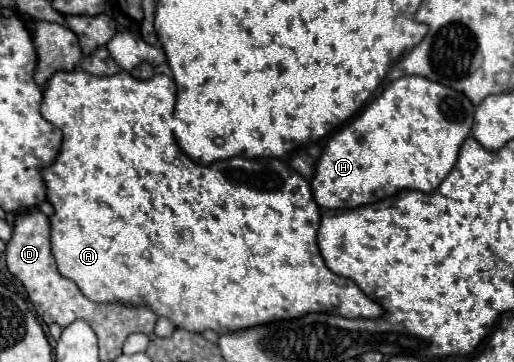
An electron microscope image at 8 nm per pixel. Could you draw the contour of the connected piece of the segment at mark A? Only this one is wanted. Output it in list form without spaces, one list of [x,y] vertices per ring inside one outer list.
[[[82,69],[74,71],[56,71],[46,83],[44,99],[42,99],[42,117],[56,125],[62,131],[62,147],[58,157],[50,167],[44,167],[42,179],[46,185],[46,199],[54,207],[50,215],[50,245],[52,255],[58,263],[58,271],[62,277],[72,279],[80,291],[98,303],[122,303],[132,307],[150,307],[158,317],[166,317],[174,321],[180,329],[202,333],[212,329],[216,333],[238,331],[246,327],[254,327],[260,323],[270,323],[278,319],[296,319],[310,311],[322,313],[336,313],[342,317],[364,317],[376,319],[382,315],[382,307],[366,297],[360,287],[336,273],[332,273],[318,251],[316,233],[320,225],[320,207],[314,203],[310,195],[310,183],[296,173],[288,163],[280,159],[246,159],[246,157],[232,157],[224,161],[216,161],[212,165],[198,165],[194,163],[176,143],[174,133],[170,129],[172,115],[176,105],[176,85],[168,75],[154,75],[146,81],[134,79],[128,71],[120,71],[110,77],[90,75]]]

